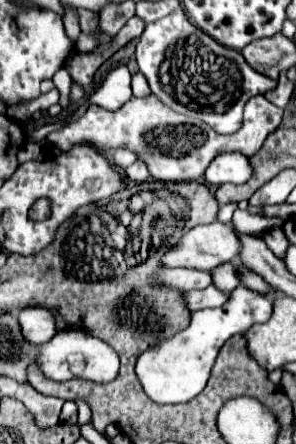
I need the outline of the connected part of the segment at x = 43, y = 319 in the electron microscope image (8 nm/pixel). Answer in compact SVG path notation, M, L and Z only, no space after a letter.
M25 306L17 312L21 322L21 332L31 342L49 342L55 332L55 314L41 306Z

